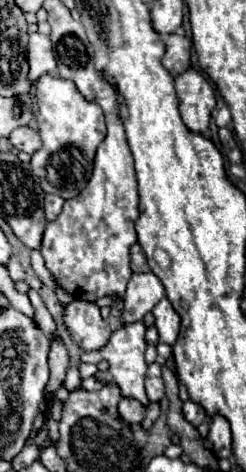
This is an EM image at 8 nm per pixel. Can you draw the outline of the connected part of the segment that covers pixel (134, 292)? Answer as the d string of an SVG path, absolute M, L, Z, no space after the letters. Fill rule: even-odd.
M134 273L124 291L124 311L120 323L140 321L164 297L164 287L154 273Z

